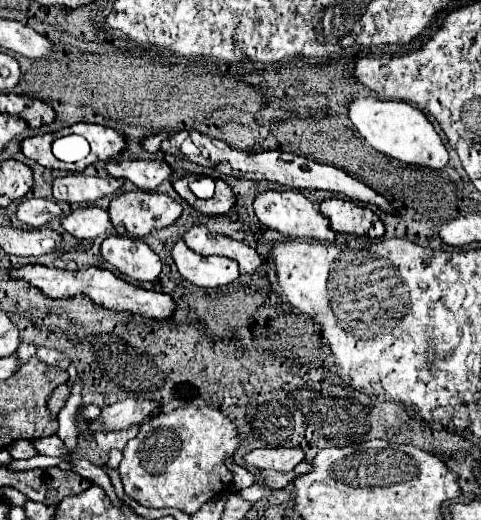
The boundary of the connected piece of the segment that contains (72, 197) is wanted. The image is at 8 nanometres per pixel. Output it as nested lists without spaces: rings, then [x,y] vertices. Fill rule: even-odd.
[[[77,172],[53,180],[53,198],[65,204],[89,204],[105,194],[115,194],[121,186],[123,180],[119,178],[97,178]]]

